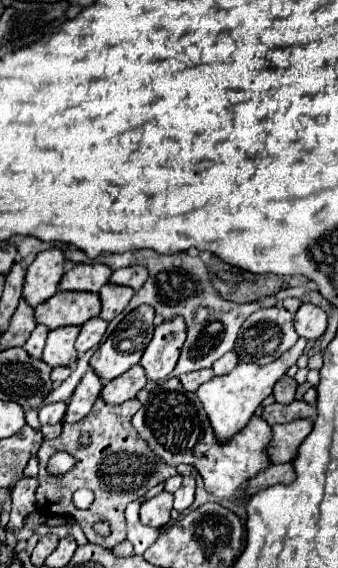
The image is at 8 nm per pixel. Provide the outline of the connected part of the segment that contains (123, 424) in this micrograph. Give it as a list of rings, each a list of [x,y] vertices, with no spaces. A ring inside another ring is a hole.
[[[98,398],[92,410],[88,412],[88,416],[84,416],[76,424],[62,424],[62,434],[54,440],[44,440],[38,450],[38,458],[40,458],[40,472],[38,472],[40,486],[36,490],[38,512],[44,516],[46,514],[72,516],[84,530],[90,544],[98,544],[108,550],[112,550],[116,544],[126,540],[126,516],[124,516],[126,506],[132,500],[142,498],[156,484],[166,482],[168,478],[176,474],[176,468],[168,466],[160,456],[156,456],[150,450],[150,446],[142,438],[138,438],[138,432],[132,428],[130,420],[140,406],[142,404],[136,398],[118,406],[110,406],[102,398]],[[82,432],[88,432],[92,436],[92,444],[84,446],[84,450],[78,448],[78,436]],[[56,452],[72,454],[76,458],[76,466],[70,472],[62,474],[62,478],[54,484],[46,466],[48,466],[50,456]],[[76,488],[88,488],[94,492],[94,502],[88,510],[74,510],[72,494],[76,492]],[[98,520],[104,520],[110,524],[112,528],[110,536],[106,538],[96,536],[92,524]]]

